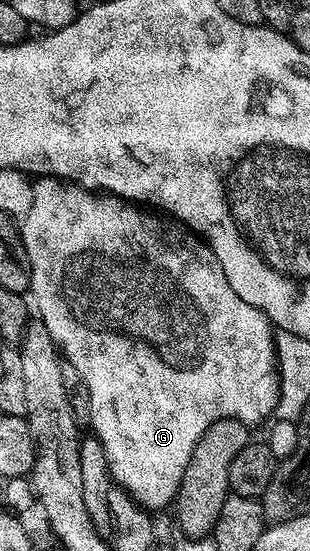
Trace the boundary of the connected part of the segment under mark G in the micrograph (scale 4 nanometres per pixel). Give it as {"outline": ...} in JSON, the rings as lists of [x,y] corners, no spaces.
{"outline":[[[43,176],[33,181],[34,197],[28,214],[21,221],[22,241],[28,250],[32,278],[29,295],[34,296],[34,304],[38,307],[37,319],[48,326],[48,334],[52,334],[59,353],[65,363],[74,367],[77,379],[88,386],[90,395],[89,427],[93,435],[104,446],[106,461],[114,481],[133,496],[134,500],[147,510],[166,508],[175,503],[178,487],[182,485],[184,470],[192,458],[192,450],[196,450],[196,442],[212,426],[212,422],[232,418],[241,424],[255,426],[265,425],[275,415],[278,407],[278,358],[274,351],[274,333],[269,318],[256,306],[248,306],[232,286],[228,286],[228,278],[224,278],[224,270],[216,258],[216,254],[206,245],[205,240],[187,230],[181,223],[167,218],[165,215],[153,216],[153,211],[139,206],[119,196],[89,192],[79,184],[65,180],[55,180],[52,176]]]}

